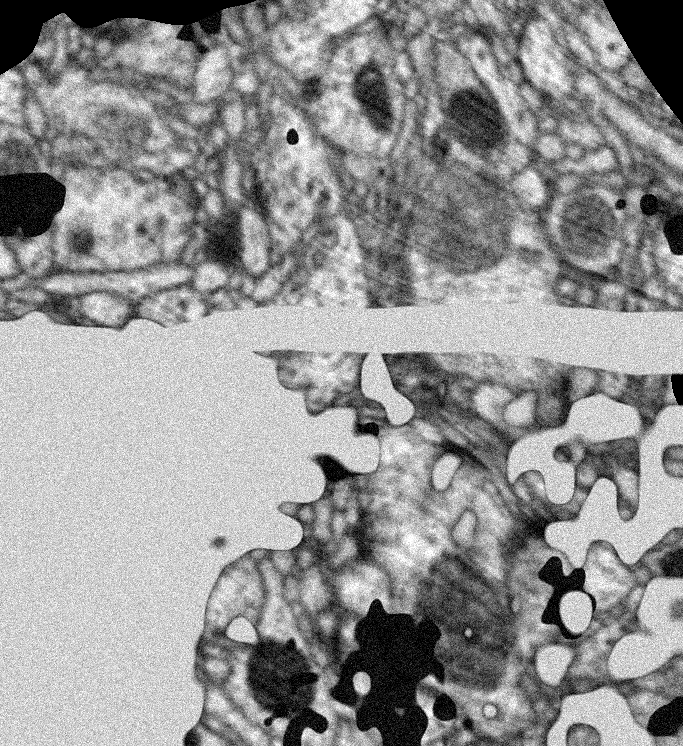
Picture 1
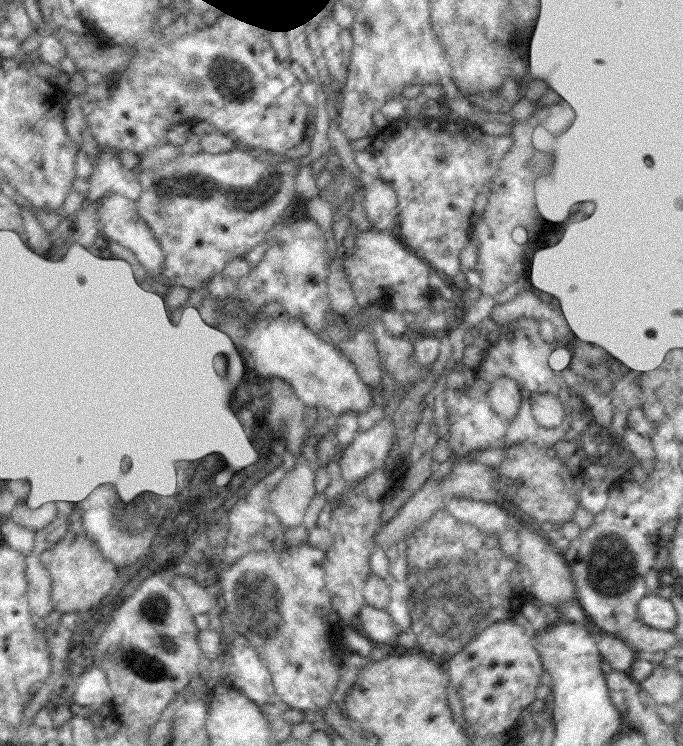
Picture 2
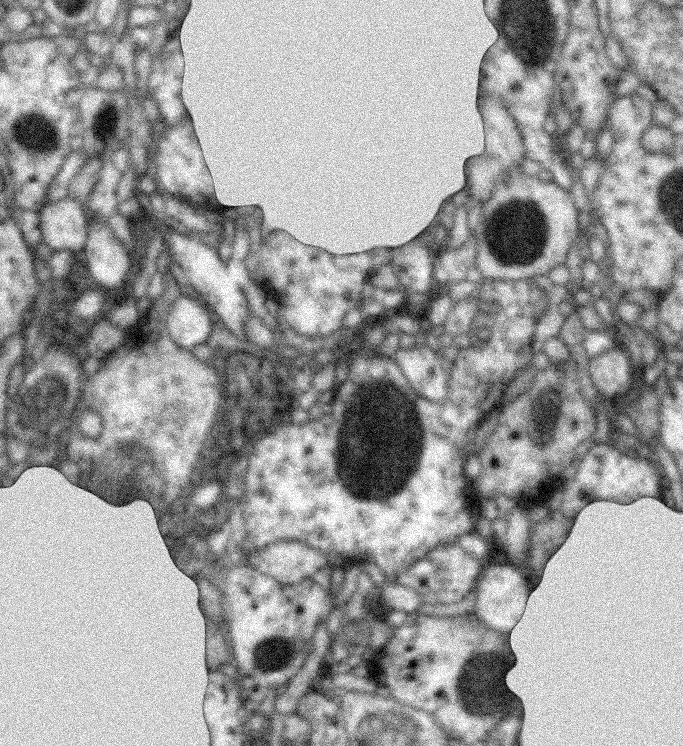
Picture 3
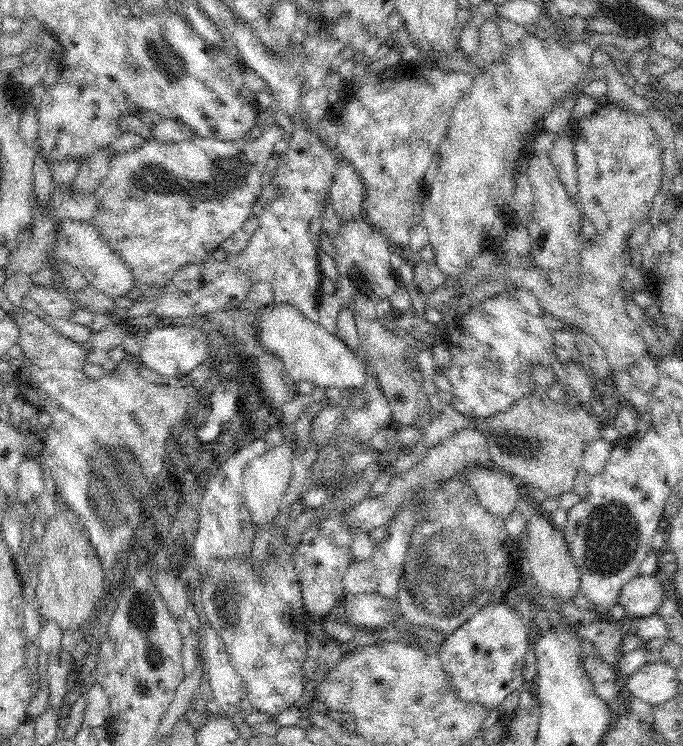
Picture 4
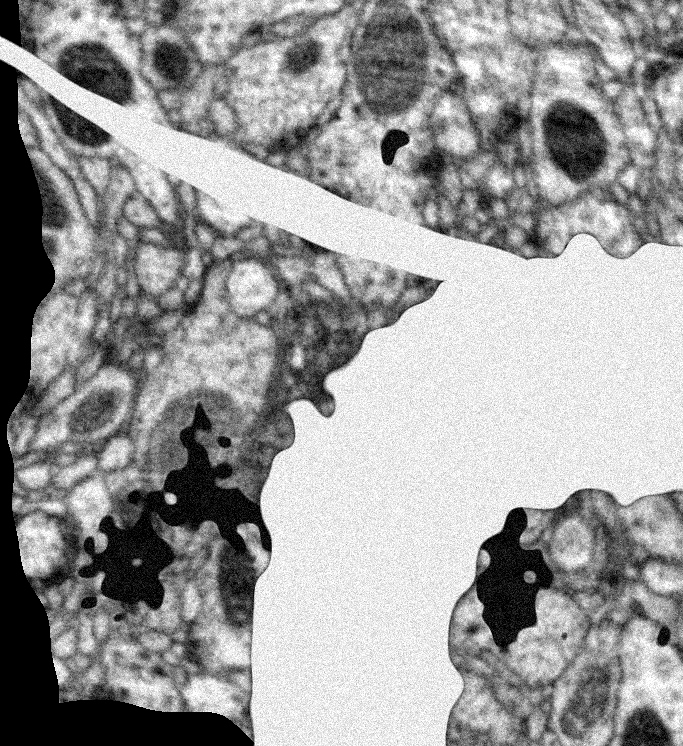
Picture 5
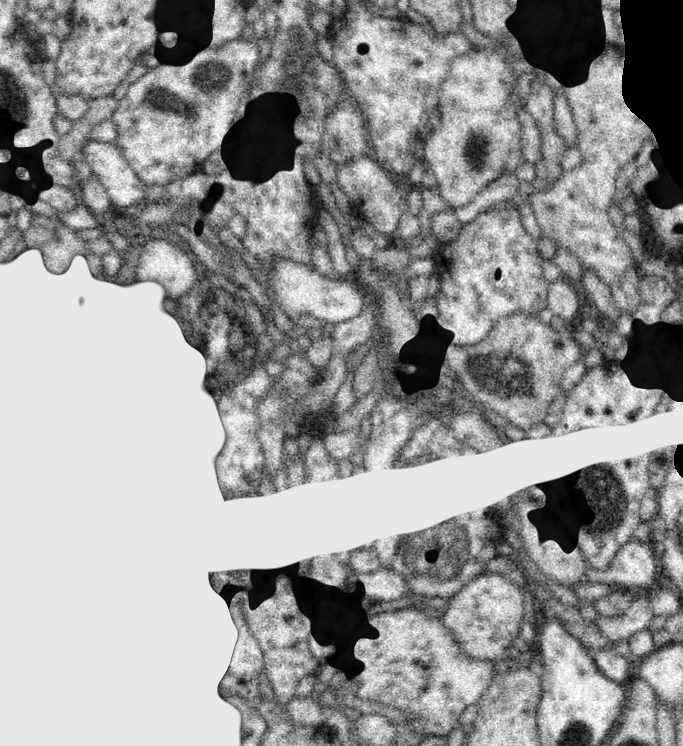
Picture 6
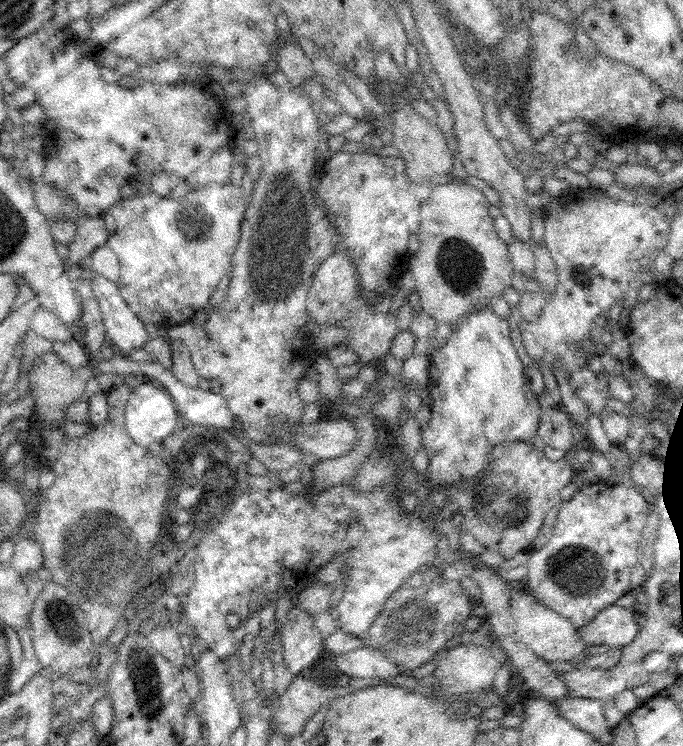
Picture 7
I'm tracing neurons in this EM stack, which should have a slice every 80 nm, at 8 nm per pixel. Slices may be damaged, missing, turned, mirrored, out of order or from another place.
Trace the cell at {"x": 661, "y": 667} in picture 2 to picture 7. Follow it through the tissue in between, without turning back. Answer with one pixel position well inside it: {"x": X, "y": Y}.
{"x": 666, "y": 745}

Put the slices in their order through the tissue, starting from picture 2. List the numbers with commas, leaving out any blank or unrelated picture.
2, 4, 6, 7, 5, 1, 3

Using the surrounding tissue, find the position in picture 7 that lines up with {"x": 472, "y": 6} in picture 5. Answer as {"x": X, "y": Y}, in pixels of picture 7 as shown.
{"x": 361, "y": 171}

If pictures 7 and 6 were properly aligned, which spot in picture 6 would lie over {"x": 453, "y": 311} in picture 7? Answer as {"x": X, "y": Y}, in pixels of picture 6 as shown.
{"x": 467, "y": 198}

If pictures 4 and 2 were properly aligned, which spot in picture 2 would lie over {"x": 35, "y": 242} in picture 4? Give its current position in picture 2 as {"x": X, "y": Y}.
{"x": 88, "y": 211}

